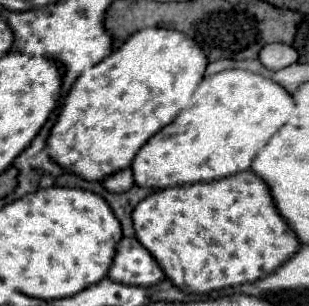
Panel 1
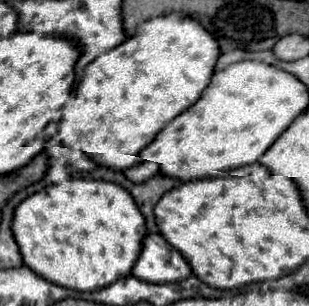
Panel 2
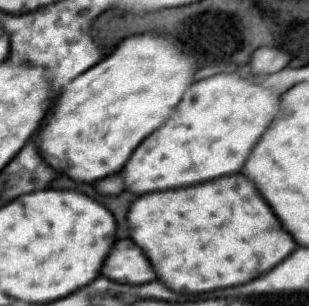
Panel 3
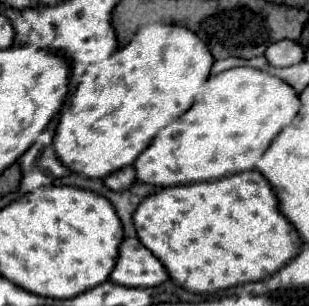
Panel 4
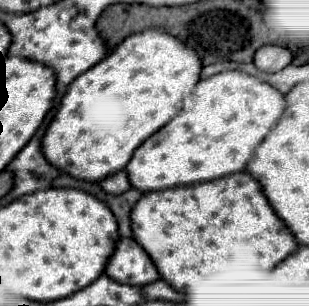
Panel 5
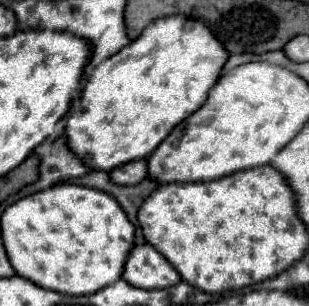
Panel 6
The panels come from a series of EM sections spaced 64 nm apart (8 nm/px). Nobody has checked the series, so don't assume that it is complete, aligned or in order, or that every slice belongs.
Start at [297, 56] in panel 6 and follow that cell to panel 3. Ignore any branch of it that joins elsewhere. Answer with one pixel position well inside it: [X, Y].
[266, 60]

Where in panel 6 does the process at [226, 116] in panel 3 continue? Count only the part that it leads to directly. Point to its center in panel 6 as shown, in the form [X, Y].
[253, 113]

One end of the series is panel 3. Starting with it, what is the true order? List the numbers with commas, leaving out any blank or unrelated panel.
3, 5, 1, 4, 2, 6

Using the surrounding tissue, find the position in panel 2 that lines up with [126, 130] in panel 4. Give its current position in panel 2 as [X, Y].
[127, 123]

